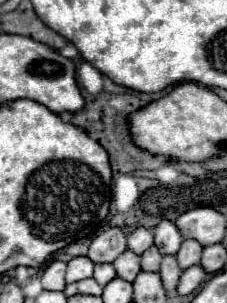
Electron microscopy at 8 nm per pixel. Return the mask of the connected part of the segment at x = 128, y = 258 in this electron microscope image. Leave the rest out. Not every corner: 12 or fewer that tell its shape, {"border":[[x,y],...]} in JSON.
{"border":[[126,250],[112,262],[116,276],[128,282],[140,272],[140,256]]}

